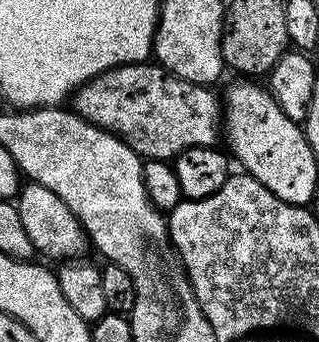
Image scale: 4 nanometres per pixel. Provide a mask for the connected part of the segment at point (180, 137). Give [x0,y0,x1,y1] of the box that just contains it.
[72,62,224,161]

